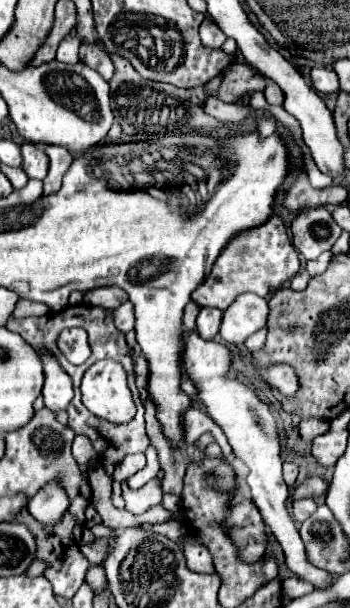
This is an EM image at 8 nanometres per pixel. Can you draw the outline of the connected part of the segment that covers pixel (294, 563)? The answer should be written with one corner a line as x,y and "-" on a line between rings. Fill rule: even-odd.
194,330
192,334
184,336
184,360
182,360
182,370
188,374
194,384
198,386
198,398
206,406
208,416
222,426
222,430
228,436
230,446
234,448
234,454
248,466
248,476
246,482
252,490
252,500
258,506
264,524
270,528
270,532
276,536
280,542
284,556
286,556
286,566
298,574
302,580
310,582
316,590
328,590
332,586
332,574
326,570
318,570
312,566
306,558
306,548
304,542
298,534
298,528
294,520
290,518
286,500
288,500
288,490
286,482
282,480
282,460
280,460
280,440
276,434
276,420
270,414
268,406
262,404
252,388
238,380
228,380
226,374
232,368
232,356
226,344
218,340
202,340
198,332

